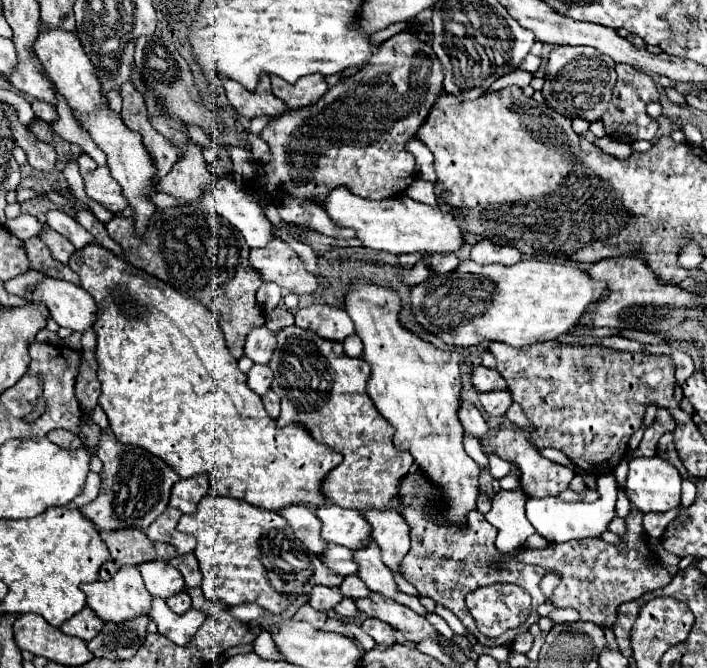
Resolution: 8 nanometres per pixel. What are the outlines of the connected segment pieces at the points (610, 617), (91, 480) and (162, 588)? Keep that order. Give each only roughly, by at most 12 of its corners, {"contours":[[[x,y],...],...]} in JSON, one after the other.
{"contours":[[[631,508],[619,536],[519,548],[561,576],[555,608],[613,628],[619,604],[665,588],[669,570]],[[89,472],[73,506],[89,504],[99,494],[99,476]],[[167,562],[139,564],[147,592],[167,600],[183,576]]]}

